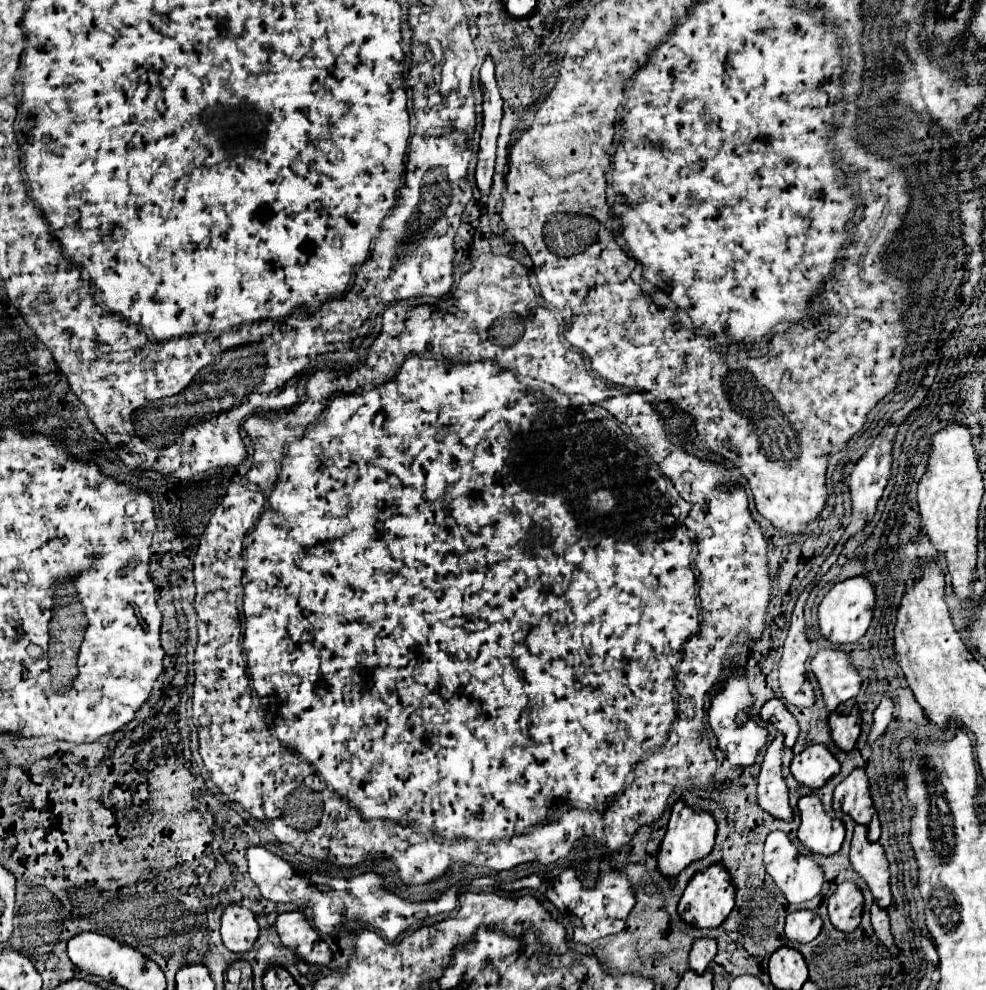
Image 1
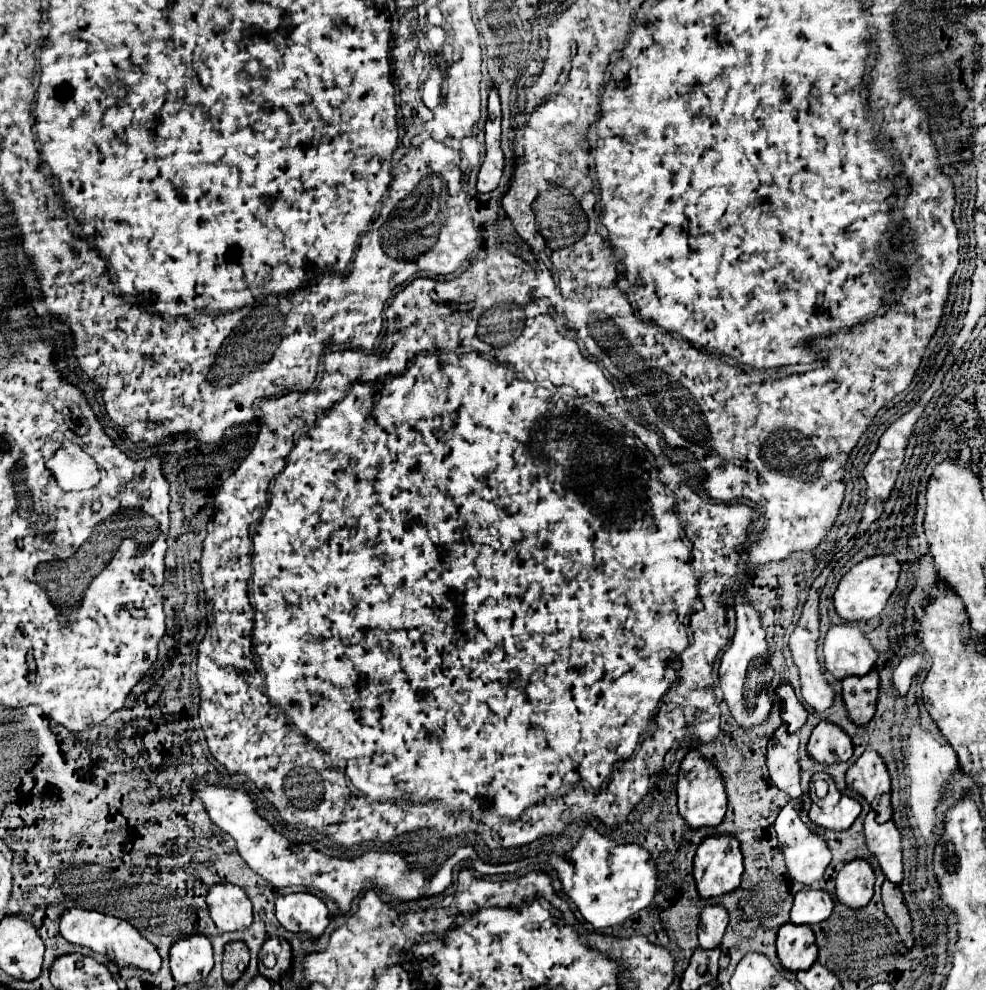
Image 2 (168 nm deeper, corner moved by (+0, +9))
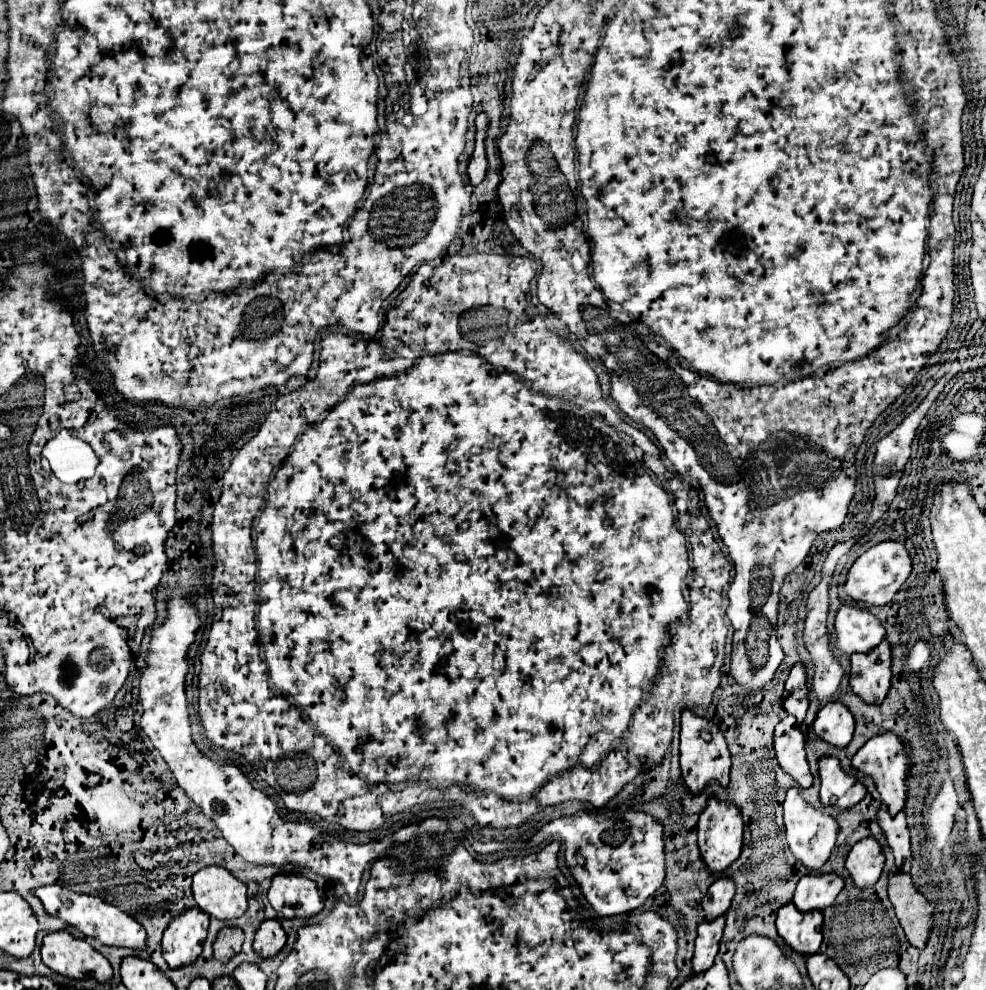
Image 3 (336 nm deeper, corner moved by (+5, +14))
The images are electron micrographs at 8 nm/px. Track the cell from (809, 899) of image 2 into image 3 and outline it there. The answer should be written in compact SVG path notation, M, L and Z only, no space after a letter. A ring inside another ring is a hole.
M809 873L799 879L793 903L803 913L813 909L823 911L835 901L843 885L845 881L837 873Z

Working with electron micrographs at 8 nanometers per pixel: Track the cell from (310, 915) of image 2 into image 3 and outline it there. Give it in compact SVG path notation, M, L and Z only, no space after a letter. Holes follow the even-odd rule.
M277 873L269 887L269 901L285 919L309 919L323 909L315 881L305 875Z

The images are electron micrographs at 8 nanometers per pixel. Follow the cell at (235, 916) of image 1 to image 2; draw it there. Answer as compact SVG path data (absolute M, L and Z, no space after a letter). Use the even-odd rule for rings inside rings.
M216 884L210 888L206 904L214 924L224 932L246 930L252 924L252 902L246 892L232 884Z

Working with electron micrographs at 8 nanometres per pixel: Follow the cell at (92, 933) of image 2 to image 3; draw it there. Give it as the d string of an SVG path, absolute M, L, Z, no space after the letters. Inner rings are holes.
M45 885L45 887L39 887L35 893L43 901L49 915L65 919L67 923L71 923L75 929L79 929L87 937L99 939L101 943L115 945L115 947L129 947L129 949L143 949L145 947L145 941L147 941L145 929L133 917L129 917L125 911L105 903L101 897L75 893L67 887L61 887L61 885Z

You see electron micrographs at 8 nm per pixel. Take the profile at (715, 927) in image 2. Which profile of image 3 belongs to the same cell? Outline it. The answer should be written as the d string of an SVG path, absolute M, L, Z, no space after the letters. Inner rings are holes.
M721 877L717 879L707 895L703 897L703 909L705 909L705 919L715 919L725 915L725 911L731 905L731 899L735 895L735 883L729 877Z

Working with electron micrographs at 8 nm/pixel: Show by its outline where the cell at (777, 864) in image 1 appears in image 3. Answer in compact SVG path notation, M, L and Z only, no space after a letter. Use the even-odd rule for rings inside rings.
M793 787L787 791L787 799L783 803L785 807L785 831L787 831L787 841L789 841L789 847L791 847L791 853L809 869L809 871L819 871L833 847L835 847L835 841L837 841L837 835L839 835L839 829L841 825L837 823L837 819L821 809L815 809L813 805L809 805L801 795L799 795L799 789Z

